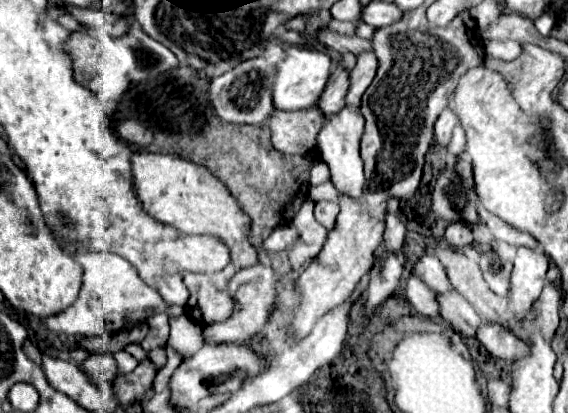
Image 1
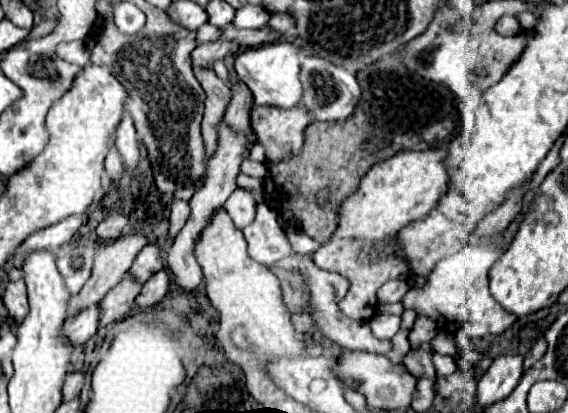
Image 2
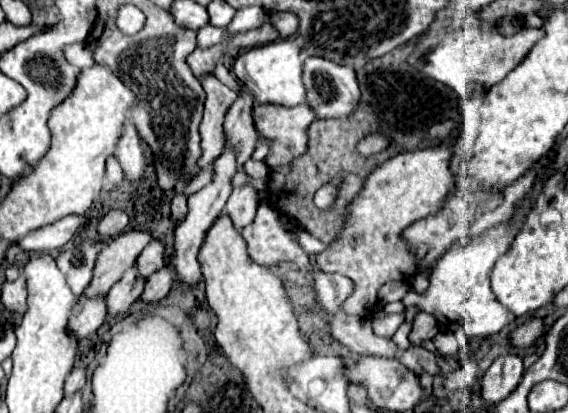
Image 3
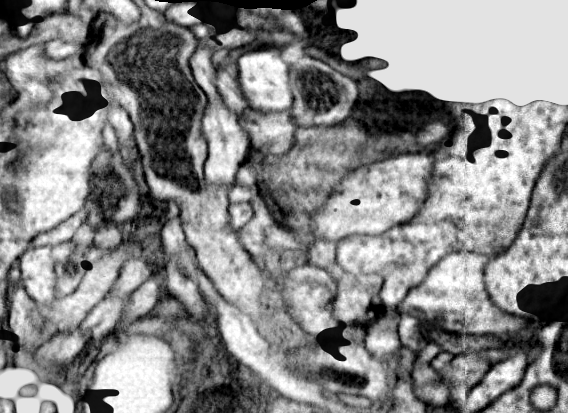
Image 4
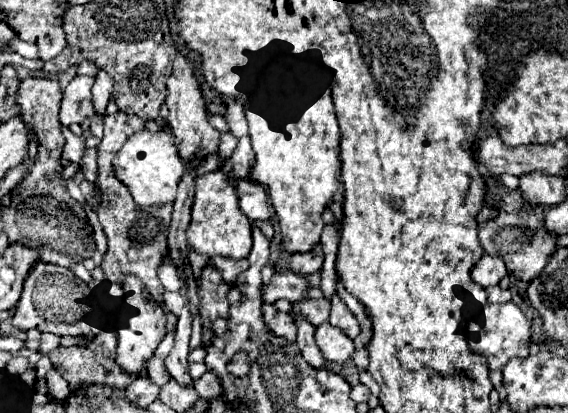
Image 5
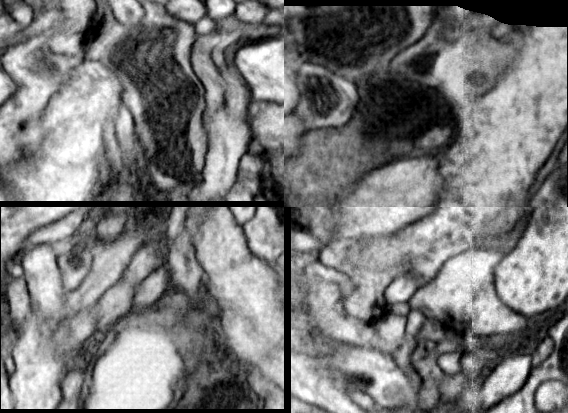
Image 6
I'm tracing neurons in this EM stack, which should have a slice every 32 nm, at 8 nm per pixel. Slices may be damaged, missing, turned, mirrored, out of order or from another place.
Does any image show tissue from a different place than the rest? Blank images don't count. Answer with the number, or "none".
5

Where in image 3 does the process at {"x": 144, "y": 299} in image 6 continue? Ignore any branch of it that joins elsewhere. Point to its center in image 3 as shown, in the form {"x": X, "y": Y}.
{"x": 159, "y": 286}

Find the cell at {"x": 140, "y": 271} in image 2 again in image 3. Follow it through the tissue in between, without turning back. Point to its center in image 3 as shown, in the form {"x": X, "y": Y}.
{"x": 153, "y": 259}

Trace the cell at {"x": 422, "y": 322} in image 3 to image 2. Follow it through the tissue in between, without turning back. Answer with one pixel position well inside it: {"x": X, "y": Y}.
{"x": 425, "y": 328}

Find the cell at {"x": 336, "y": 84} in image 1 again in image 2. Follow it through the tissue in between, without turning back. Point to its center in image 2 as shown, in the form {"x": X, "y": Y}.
{"x": 238, "y": 118}

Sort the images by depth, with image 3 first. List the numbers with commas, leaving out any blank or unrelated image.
3, 2, 6, 1, 4

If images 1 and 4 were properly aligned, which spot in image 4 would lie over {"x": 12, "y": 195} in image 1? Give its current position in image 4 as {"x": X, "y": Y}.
{"x": 555, "y": 195}

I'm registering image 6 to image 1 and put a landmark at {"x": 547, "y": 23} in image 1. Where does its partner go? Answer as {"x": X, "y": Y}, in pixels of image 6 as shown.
{"x": 19, "y": 17}

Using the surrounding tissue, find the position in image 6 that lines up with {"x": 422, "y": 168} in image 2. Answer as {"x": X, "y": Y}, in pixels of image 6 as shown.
{"x": 420, "y": 174}

